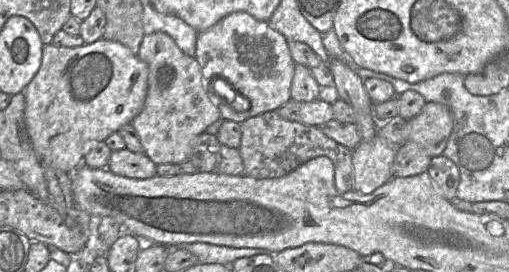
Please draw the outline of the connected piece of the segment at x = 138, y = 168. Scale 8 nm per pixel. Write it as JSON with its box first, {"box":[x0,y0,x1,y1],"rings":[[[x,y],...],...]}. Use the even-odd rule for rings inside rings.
{"box":[107,148,157,179],"rings":[[[127,148],[112,151],[107,168],[116,175],[135,179],[157,175],[157,164],[145,153],[134,153]]]}

